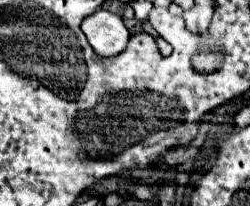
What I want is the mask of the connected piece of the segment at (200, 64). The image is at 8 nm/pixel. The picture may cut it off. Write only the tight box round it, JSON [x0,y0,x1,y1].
[191,50,221,74]

